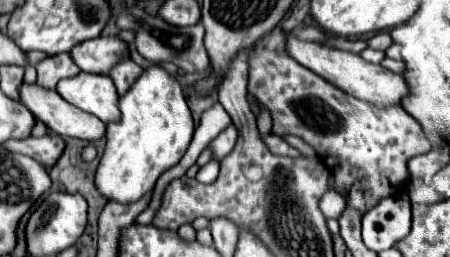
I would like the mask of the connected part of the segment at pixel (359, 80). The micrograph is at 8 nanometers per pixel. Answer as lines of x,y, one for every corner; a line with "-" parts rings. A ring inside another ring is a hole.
291,35
287,37
287,51
289,51
289,55
293,59
297,59
301,65
305,65
307,69
317,73
319,77
323,77
331,85
339,87
341,91
345,91
351,97
363,99
365,103
373,103
375,107
399,105
401,99
409,95
409,85
405,83
403,75
387,71
381,65
371,65
371,63
363,61
357,53
349,53
349,51
333,49
333,47
323,47
319,43
299,41
299,39
291,37

